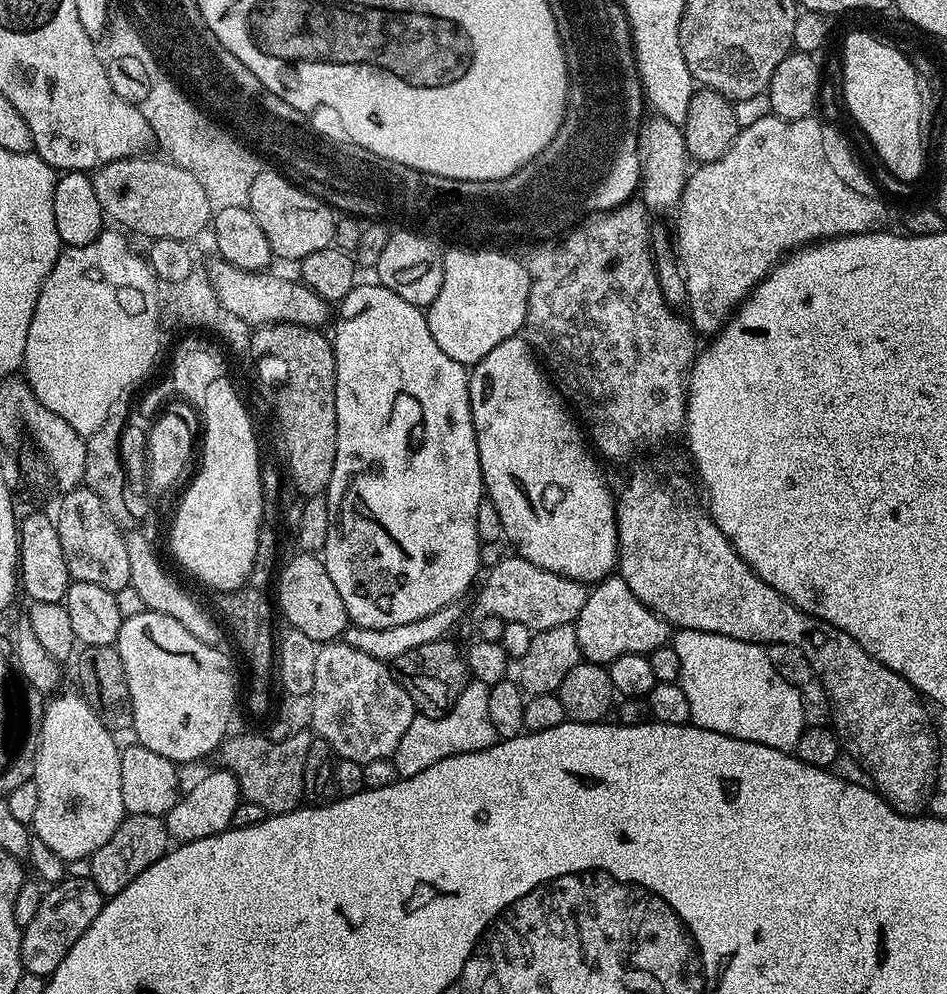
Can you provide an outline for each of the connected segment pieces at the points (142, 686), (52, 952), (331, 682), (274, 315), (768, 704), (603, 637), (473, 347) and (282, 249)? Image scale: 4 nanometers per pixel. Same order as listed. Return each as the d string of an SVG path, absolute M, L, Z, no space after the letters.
M147 610L142 614L137 614L134 618L126 618L120 621L118 638L114 647L122 658L122 666L126 670L126 682L130 686L130 698L132 699L132 709L134 710L131 731L133 733L136 732L135 739L142 746L154 750L154 754L162 754L162 758L171 760L177 766L192 764L195 760L200 760L203 756L210 755L211 752L213 755L229 735L228 723L231 722L232 711L236 708L236 676L232 673L231 658L226 653L219 652L221 649L215 644L198 642L198 638L194 638L194 634L190 634L190 630L186 630L186 626L182 626L182 622L174 622L174 618L166 618L166 614L158 614Z
M87 875L71 876L51 885L44 892L34 918L20 933L22 966L25 972L45 978L52 976L54 970L58 970L62 958L70 954L70 946L74 946L74 942L78 942L78 938L86 934L90 922L94 922L94 918L98 918L102 910L106 898L100 893L98 886L94 886L91 878Z
M329 642L317 647L314 686L310 697L313 702L310 724L315 735L325 739L339 759L353 760L362 765L391 758L398 750L398 742L402 742L402 734L406 734L410 722L414 722L418 715L418 706L396 680L395 671L385 661L371 657L345 642Z
M216 262L210 268L210 279L220 305L230 310L230 314L242 318L248 326L301 324L307 328L315 328L323 325L323 320L328 316L329 305L321 296L314 294L314 290L295 279L283 280L282 277L275 276L272 270L247 272L233 264Z
M681 628L671 637L670 647L678 654L680 667L680 688L686 690L690 702L691 723L697 728L714 730L730 738L742 738L746 742L758 742L774 750L792 752L802 738L804 721L804 700L801 689L790 686L774 666L770 666L767 647L751 644L738 638L726 638L722 634L710 634L702 630Z
M618 574L599 581L589 591L586 606L582 606L574 623L580 655L589 664L607 666L622 654L647 654L665 647L670 640L670 626L639 600Z
M468 249L448 256L444 292L439 292L426 309L430 334L454 362L477 364L498 342L517 335L523 329L532 279L507 251Z
M264 175L256 180L252 191L253 208L259 216L262 234L266 234L266 242L270 242L273 257L299 262L306 254L314 254L314 250L333 247L331 239L332 222L328 212L315 200L300 195L295 188L287 187L283 180L276 176Z

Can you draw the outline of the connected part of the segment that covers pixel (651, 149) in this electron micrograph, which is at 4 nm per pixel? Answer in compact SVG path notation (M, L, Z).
M649 115L640 125L638 154L640 155L639 199L649 213L668 211L671 213L679 205L690 171L690 157L684 142L683 127L670 122L662 115Z

